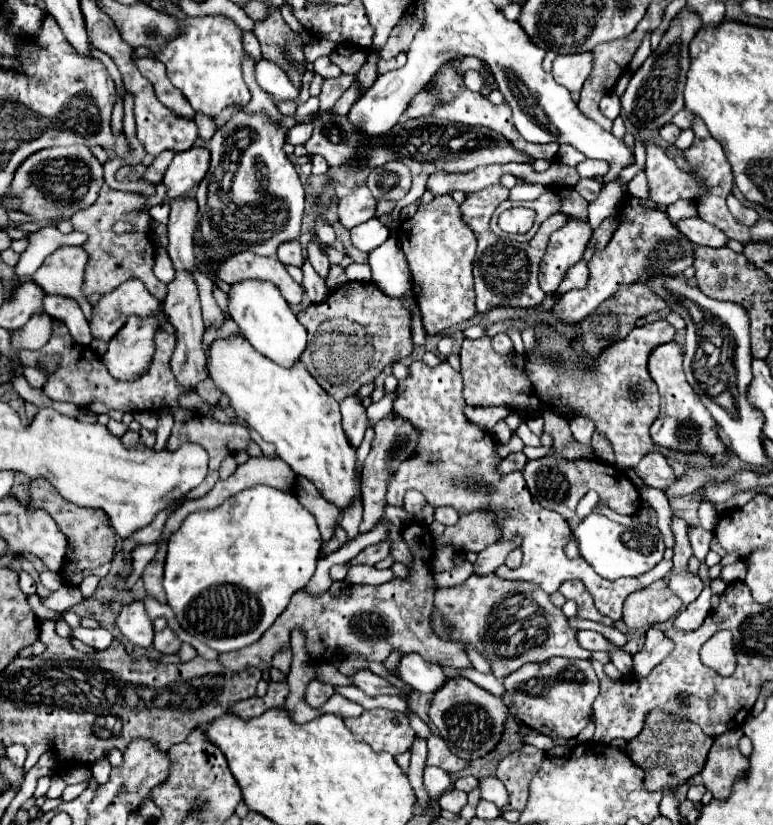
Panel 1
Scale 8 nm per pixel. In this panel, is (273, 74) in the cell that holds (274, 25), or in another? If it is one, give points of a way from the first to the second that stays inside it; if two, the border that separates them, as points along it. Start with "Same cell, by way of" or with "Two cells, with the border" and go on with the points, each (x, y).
Two cells, with the border (262, 57), (269, 59), (271, 62), (275, 62), (275, 64), (278, 64), (287, 73), (287, 76), (292, 80), (292, 83), (297, 88), (300, 89)

